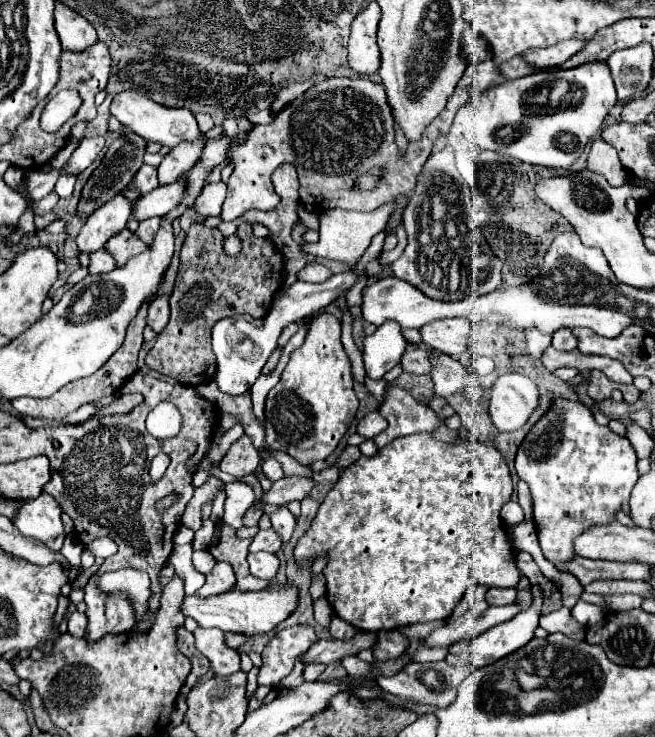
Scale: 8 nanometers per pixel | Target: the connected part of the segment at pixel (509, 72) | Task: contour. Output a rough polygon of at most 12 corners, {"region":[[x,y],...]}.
{"region":[[521,55],[499,63],[501,75],[507,79],[533,73]]}

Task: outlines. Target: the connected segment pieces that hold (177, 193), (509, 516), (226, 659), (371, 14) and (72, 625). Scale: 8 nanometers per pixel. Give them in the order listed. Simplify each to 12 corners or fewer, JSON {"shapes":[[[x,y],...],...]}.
{"shapes":[[[183,183],[161,185],[131,205],[131,217],[161,217],[183,197]],[[505,503],[501,519],[505,525],[517,525],[525,519],[521,505]],[[199,627],[197,649],[215,675],[239,671],[239,653],[225,645],[219,629]],[[373,1],[351,25],[349,67],[375,75],[379,5]],[[71,613],[69,633],[83,637],[87,627],[85,613]]]}

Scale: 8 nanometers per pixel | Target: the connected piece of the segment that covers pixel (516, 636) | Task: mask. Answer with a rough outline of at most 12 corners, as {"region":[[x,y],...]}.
{"region":[[543,597],[469,645],[469,665],[491,665],[533,639]]}

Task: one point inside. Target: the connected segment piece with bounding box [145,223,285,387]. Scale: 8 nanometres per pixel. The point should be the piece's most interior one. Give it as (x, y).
(210, 285)

